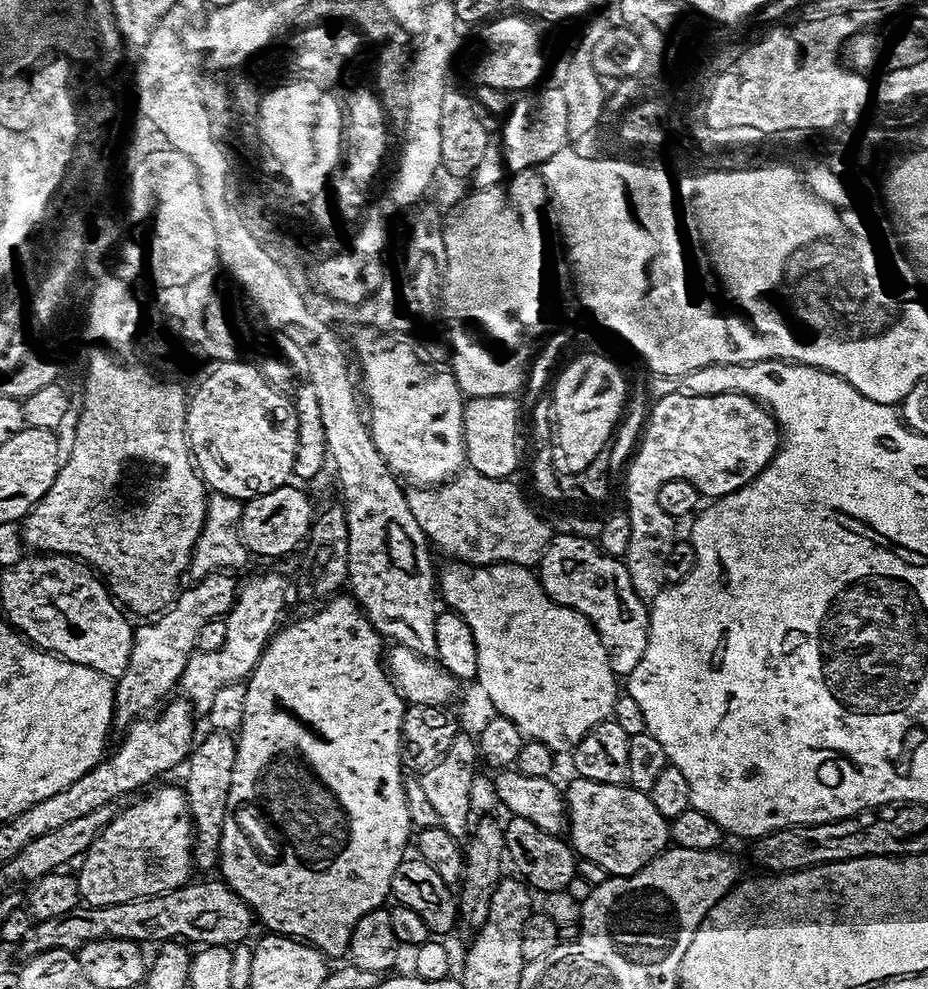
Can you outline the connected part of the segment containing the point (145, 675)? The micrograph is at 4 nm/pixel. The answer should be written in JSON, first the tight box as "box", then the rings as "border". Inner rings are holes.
{"box":[114,570,238,730],"border":[[[224,570],[207,573],[197,584],[188,589],[185,587],[155,618],[135,625],[130,662],[114,684],[114,724],[117,729],[126,730],[133,720],[155,709],[175,693],[172,691],[181,683],[187,660],[197,651],[202,626],[226,617],[236,603],[238,580],[232,576],[235,575]]]}

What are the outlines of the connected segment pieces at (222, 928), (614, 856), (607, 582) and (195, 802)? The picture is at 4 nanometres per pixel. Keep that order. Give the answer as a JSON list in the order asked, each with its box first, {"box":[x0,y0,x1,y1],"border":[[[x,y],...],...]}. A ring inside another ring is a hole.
[{"box":[18,879,254,957],"border":[[[223,879],[204,880],[201,884],[189,882],[181,888],[163,892],[160,896],[146,896],[143,900],[131,900],[110,906],[77,906],[73,912],[58,918],[33,923],[32,929],[24,935],[18,945],[21,957],[37,956],[40,952],[67,948],[78,950],[92,940],[179,940],[196,946],[226,944],[235,946],[247,941],[248,931],[254,924],[254,909],[235,890],[229,888]]]},{"box":[566,778,670,878],"border":[[[576,778],[576,781],[566,788],[566,824],[570,832],[572,828],[570,843],[577,857],[598,862],[598,866],[602,866],[612,878],[633,876],[670,844],[669,821],[665,820],[662,814],[658,814],[651,795],[639,792],[628,784],[607,784]]]},{"box":[538,534,650,677],"border":[[[556,534],[540,557],[538,579],[544,593],[555,604],[581,612],[596,627],[617,677],[628,677],[638,662],[642,662],[648,645],[650,608],[634,590],[623,559],[609,556],[595,539]]]},{"box":[186,730,237,869],"border":[[[212,730],[209,733],[201,744],[199,741],[193,747],[186,761],[186,769],[188,768],[186,795],[188,811],[192,814],[194,864],[197,869],[217,867],[220,859],[220,840],[226,831],[224,823],[228,820],[230,790],[236,766],[237,741],[227,731]]]}]

